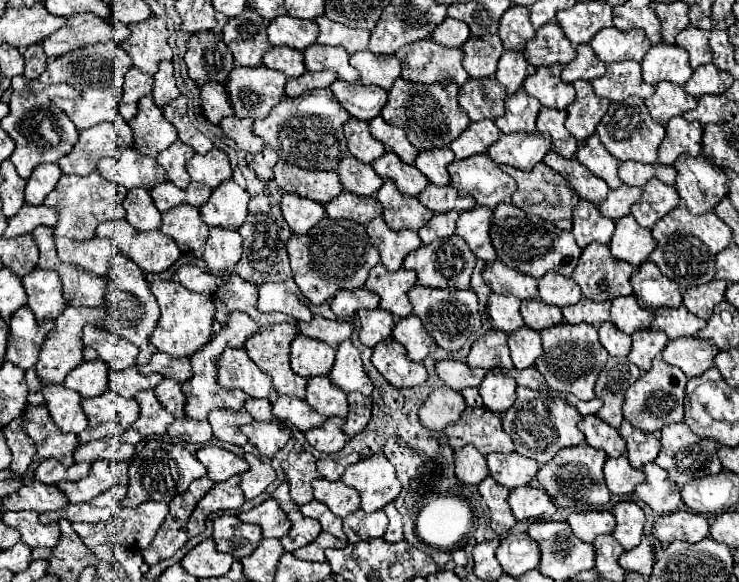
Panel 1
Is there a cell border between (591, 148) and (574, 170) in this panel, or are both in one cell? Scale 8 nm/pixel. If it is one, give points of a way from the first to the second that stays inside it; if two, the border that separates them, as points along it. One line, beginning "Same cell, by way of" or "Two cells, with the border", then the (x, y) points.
Two cells, with the border (576, 156), (576, 159), (588, 167), (594, 175), (604, 179), (609, 188)

